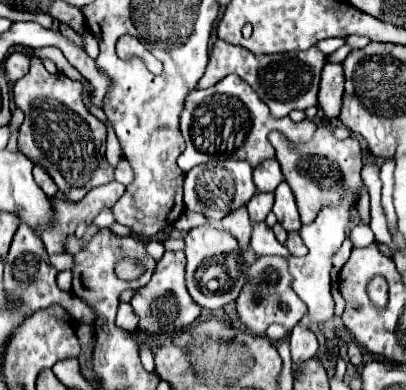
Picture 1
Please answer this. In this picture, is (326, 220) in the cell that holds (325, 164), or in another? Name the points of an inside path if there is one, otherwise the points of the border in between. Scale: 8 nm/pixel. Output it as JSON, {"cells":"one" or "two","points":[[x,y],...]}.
{"cells":"two","points":[[302,224],[312,223],[317,218],[319,211],[322,211],[325,207],[339,205],[346,190],[354,192],[357,199]]}

